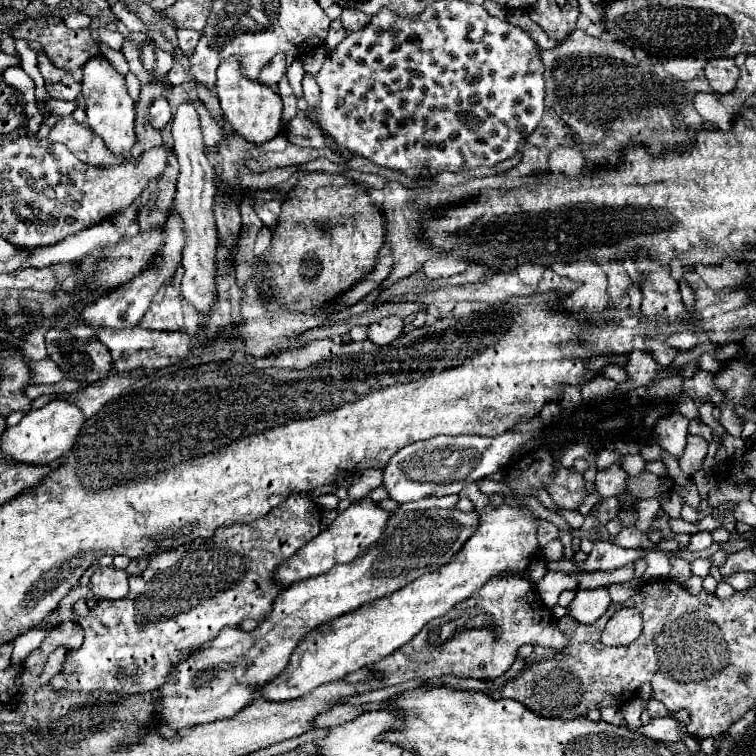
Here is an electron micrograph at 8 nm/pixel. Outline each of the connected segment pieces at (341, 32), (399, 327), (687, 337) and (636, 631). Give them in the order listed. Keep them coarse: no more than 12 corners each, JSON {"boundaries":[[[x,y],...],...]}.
{"boundaries":[[[332,20],[326,38],[328,48],[336,48],[346,30],[340,20]],[[398,316],[368,326],[374,344],[390,344],[404,332]],[[690,328],[668,340],[672,348],[690,350],[698,346]],[[623,607],[604,628],[606,646],[626,646],[642,634],[642,614]]]}

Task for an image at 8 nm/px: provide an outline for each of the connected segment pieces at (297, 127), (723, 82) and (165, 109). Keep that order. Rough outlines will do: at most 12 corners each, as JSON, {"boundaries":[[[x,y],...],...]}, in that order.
{"boundaries":[[[302,116],[290,120],[286,136],[304,148],[322,148],[324,132]],[[714,58],[704,68],[710,88],[732,92],[738,80],[734,58]],[[166,98],[154,100],[148,120],[156,130],[172,120]]]}

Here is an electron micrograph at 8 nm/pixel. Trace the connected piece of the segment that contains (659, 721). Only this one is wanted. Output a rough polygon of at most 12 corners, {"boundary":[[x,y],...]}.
{"boundary":[[674,716],[650,718],[640,728],[648,738],[678,742],[682,722]]}

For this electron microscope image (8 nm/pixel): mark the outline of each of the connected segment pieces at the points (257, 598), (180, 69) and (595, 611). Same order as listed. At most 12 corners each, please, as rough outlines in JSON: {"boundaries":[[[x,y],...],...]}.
{"boundaries":[[[290,494],[150,558],[76,616],[56,690],[138,694],[280,592],[318,534]],[[180,62],[168,72],[172,86],[180,86],[186,80],[186,70]],[[606,588],[576,592],[566,606],[582,624],[594,624],[610,606]]]}

